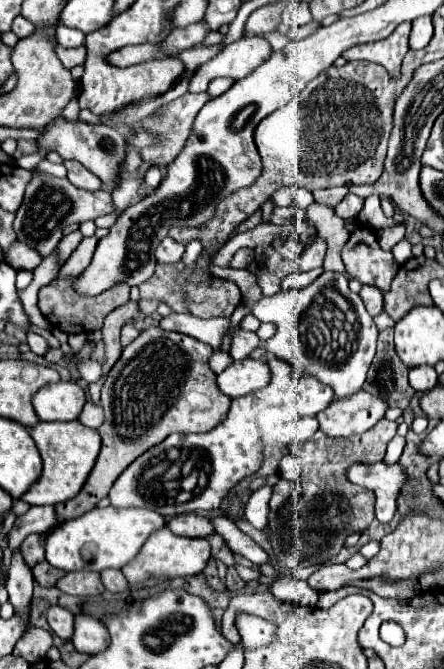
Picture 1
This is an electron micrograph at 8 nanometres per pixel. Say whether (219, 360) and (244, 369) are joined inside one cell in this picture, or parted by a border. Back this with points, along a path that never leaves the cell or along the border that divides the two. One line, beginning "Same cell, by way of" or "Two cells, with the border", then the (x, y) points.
Two cells, with the border (216, 375), (220, 374), (223, 370), (226, 370), (227, 366), (230, 366), (234, 361)

